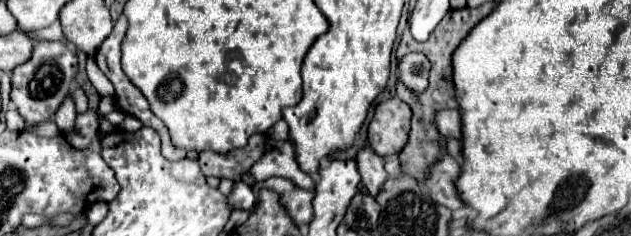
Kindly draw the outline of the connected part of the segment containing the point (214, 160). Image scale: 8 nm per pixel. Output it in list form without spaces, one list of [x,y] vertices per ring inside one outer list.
[[[253,135],[247,147],[239,151],[229,151],[227,155],[217,155],[217,151],[201,151],[199,165],[205,175],[227,177],[231,181],[239,181],[243,171],[249,171],[251,165],[261,159],[265,153],[265,135]]]

